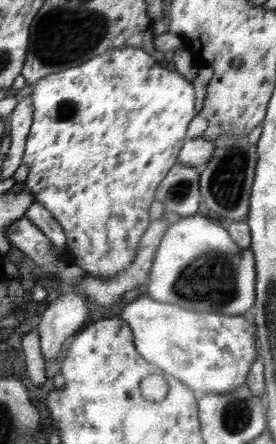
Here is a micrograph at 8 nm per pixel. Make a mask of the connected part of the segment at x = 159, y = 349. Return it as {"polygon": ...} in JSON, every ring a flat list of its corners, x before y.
{"polygon":[[140,295,122,309,121,318,130,326,137,352,164,373,178,378,198,396,230,393,242,387,247,382,252,363,258,357,257,327,242,316,194,312,178,305,154,301,148,295]]}

